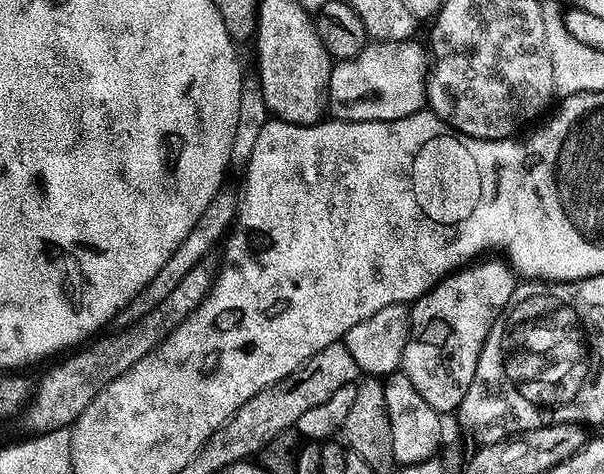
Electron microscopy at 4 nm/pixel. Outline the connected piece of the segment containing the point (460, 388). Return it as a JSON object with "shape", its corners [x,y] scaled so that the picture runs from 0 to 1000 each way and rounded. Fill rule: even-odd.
{"shape":[[[798,553],[740,580],[679,648],[679,717],[669,728],[662,778],[689,812],[689,829],[728,871],[757,869],[768,846],[818,671],[844,641],[854,603],[853,574],[836,553]]]}

